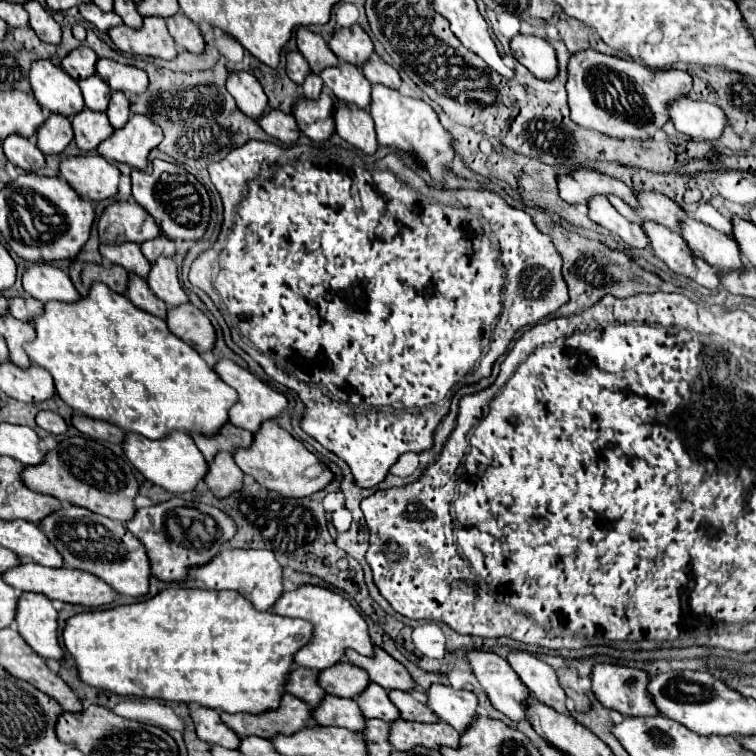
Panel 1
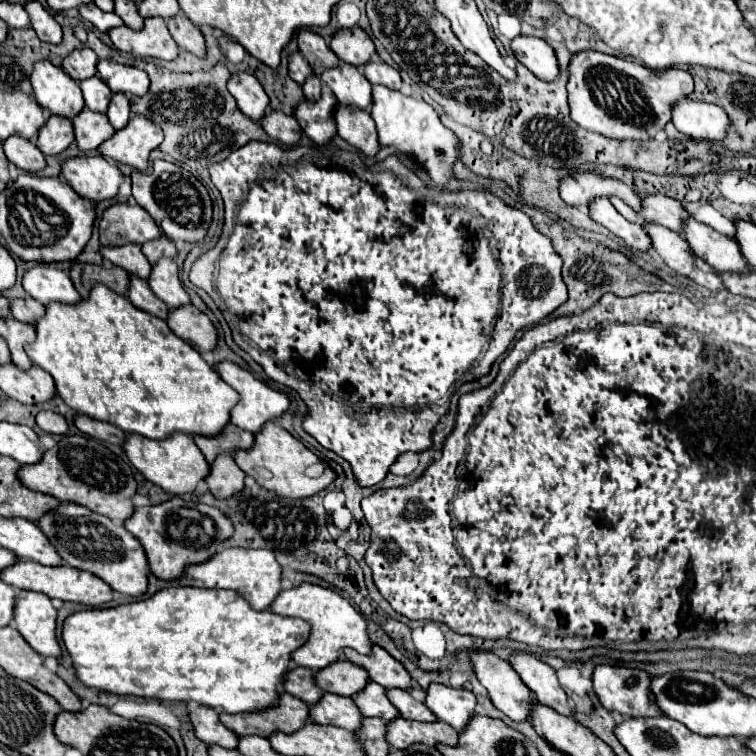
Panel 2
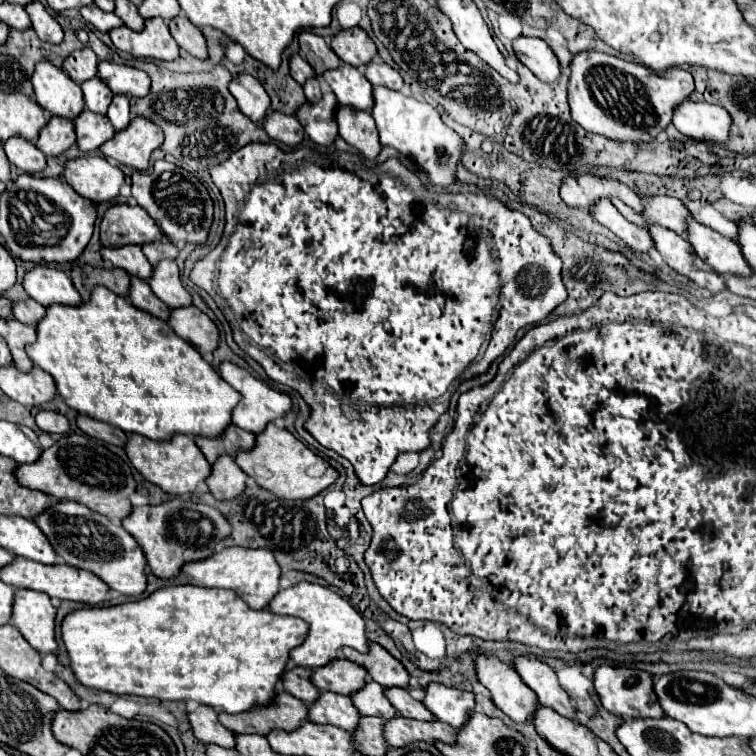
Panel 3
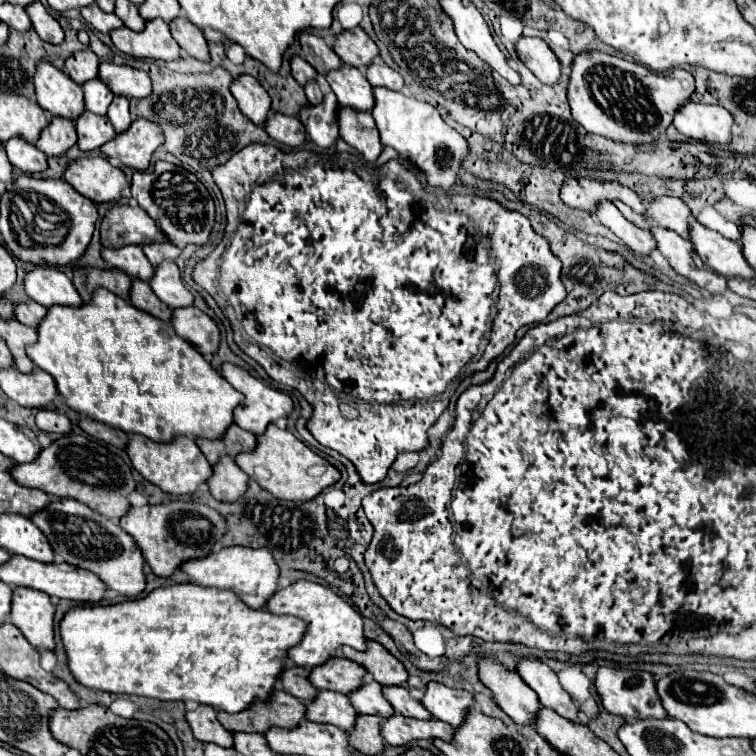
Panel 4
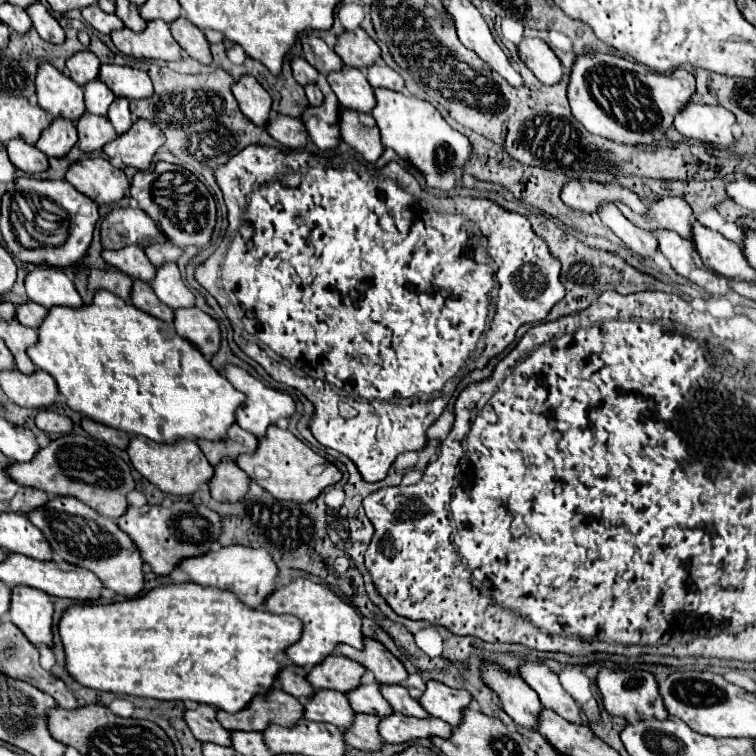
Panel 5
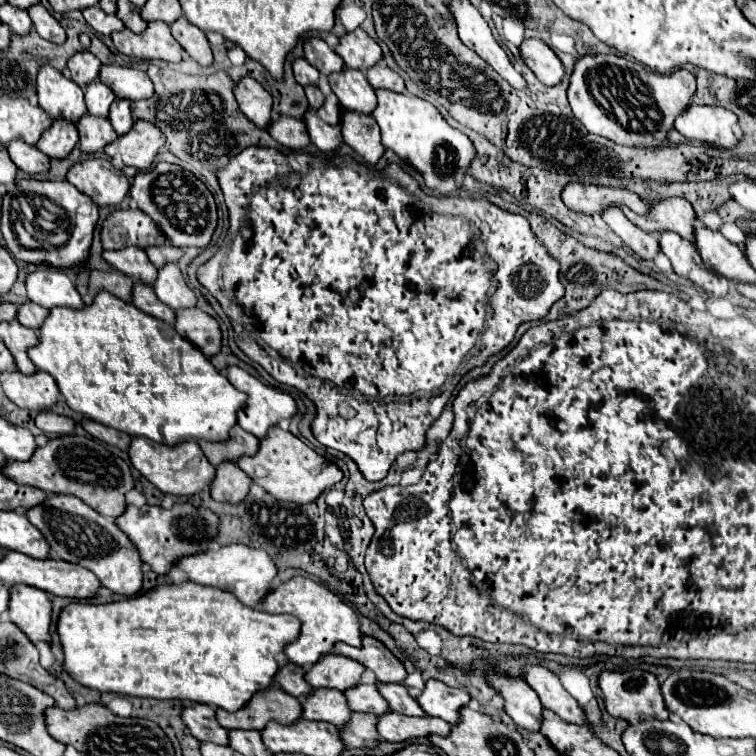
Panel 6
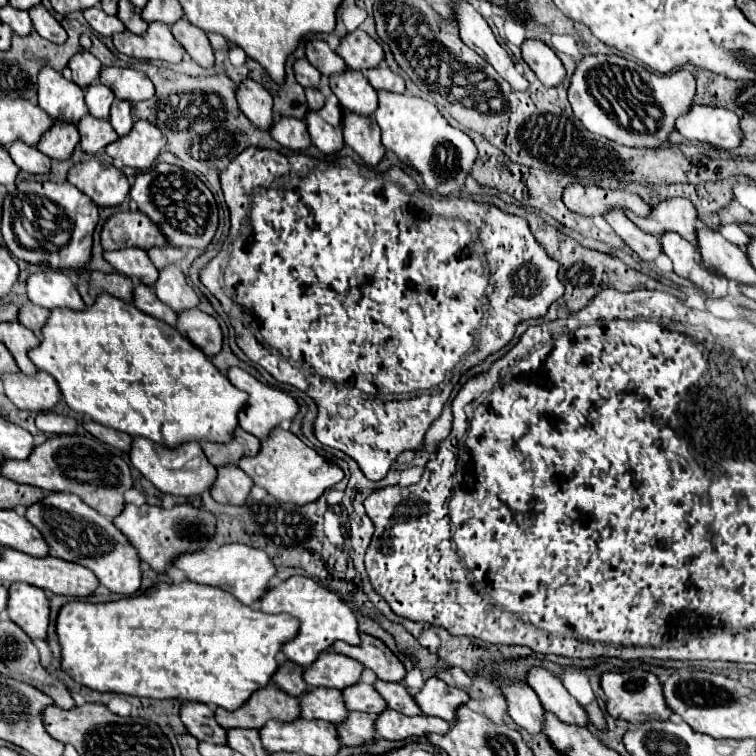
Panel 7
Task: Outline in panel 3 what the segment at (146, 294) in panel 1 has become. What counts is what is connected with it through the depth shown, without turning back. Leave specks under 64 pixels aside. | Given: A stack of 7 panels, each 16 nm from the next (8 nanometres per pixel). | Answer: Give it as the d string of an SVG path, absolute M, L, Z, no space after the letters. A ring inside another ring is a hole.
M132 278L128 298L136 308L140 308L160 320L170 318L170 308L164 302L160 302L160 298L156 298L156 294L150 290L150 286L140 278Z

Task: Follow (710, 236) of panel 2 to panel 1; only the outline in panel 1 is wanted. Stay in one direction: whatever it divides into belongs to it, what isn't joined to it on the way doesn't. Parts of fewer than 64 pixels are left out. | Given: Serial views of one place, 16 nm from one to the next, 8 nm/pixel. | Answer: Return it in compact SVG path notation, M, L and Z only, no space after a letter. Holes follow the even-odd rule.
M688 216L682 220L682 238L698 258L706 260L718 272L744 270L744 262L734 238Z

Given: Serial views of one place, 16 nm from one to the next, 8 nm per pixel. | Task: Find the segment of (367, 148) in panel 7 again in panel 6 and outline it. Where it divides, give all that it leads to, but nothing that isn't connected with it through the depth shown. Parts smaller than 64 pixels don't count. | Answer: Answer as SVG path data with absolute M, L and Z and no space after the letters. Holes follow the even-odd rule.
M342 112L342 136L368 164L376 164L384 156L380 142L380 128L372 116L360 116L356 112Z

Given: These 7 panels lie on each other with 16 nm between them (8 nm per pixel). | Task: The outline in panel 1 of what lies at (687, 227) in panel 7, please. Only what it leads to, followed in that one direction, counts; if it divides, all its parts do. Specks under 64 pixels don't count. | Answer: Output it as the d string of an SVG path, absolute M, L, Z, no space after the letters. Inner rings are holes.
M640 192L638 194L638 200L640 200L638 210L630 208L618 196L608 196L608 200L630 222L644 224L644 220L652 220L656 224L662 224L662 226L674 230L674 232L680 232L680 220L686 216L684 208L676 200L672 200L660 192Z

